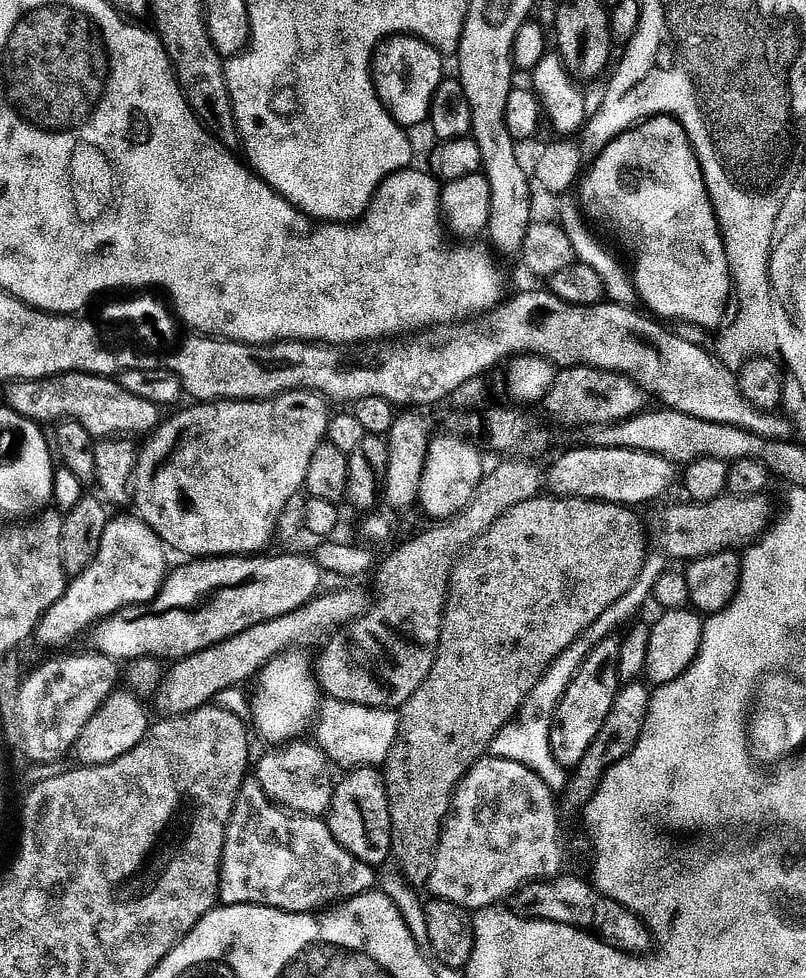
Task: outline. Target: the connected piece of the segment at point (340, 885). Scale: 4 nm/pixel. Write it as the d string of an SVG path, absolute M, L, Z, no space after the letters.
M245 779L242 798L236 802L236 808L228 823L228 832L224 836L224 861L220 863L218 897L221 905L264 904L268 908L277 908L283 912L316 914L329 906L361 896L363 892L373 891L377 884L377 869L346 851L337 842L336 832L323 819L298 816L266 802L264 791L255 779Z

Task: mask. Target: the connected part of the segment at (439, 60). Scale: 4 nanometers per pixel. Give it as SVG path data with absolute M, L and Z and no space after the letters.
M397 34L376 45L370 63L376 95L379 103L392 113L401 128L413 130L427 118L432 108L432 98L444 76L443 59L445 57L433 45L418 36Z

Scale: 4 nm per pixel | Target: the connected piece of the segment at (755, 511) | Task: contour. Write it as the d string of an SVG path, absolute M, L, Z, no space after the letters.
M725 494L705 504L693 504L691 502L676 504L673 508L666 509L664 517L660 520L659 551L663 552L669 561L684 560L683 562L691 562L693 560L701 560L707 556L713 556L719 552L747 549L761 539L773 523L772 504L768 499L767 495L763 495L739 500Z

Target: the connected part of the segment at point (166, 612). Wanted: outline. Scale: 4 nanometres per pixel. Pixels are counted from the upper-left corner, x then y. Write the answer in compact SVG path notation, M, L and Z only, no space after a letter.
M268 555L196 558L184 562L188 564L169 575L151 602L123 608L96 624L91 633L95 651L117 662L144 657L179 662L185 656L242 634L250 626L282 618L316 599L321 591L322 571L315 559Z

